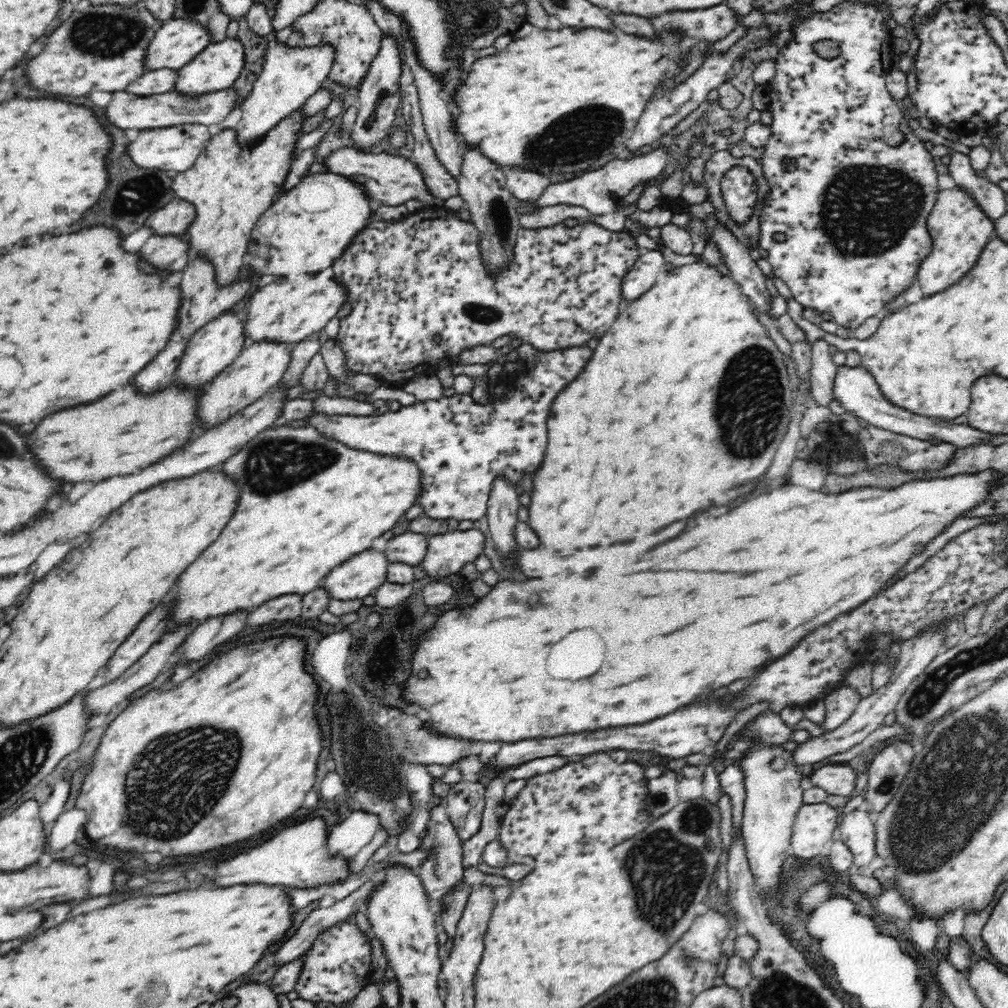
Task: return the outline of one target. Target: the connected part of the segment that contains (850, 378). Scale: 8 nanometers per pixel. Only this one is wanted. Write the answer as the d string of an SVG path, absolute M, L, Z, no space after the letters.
M846 365L837 366L836 376L832 385L831 400L837 402L844 412L852 414L854 418L865 420L868 424L898 435L908 436L912 439L924 441L939 441L939 443L952 443L957 447L966 447L972 444L984 443L992 438L980 430L975 430L970 425L956 425L946 421L920 416L903 408L896 408L889 400L883 398L876 380L863 367L849 368Z

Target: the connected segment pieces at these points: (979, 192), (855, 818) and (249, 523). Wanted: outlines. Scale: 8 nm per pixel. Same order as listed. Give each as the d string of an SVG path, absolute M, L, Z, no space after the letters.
M954 152L947 165L949 175L955 187L965 192L991 219L997 219L1007 213L1005 194L996 183L978 175L971 165L968 155Z
M856 810L846 814L838 825L839 840L850 849L852 864L856 868L866 868L876 857L874 821L868 810Z
M282 425L275 429L264 429L252 440L249 440L235 455L230 456L223 463L216 467L212 467L209 472L221 472L227 476L234 484L237 490L237 501L234 507L233 515L230 516L229 522L220 531L220 536L202 552L202 556L198 556L190 568L186 568L180 576L178 582L174 586L174 590L170 590L170 610L166 612L166 632L170 634L180 626L200 626L202 622L210 620L210 618L218 618L218 616L230 616L230 614L238 614L238 612L253 611L261 604L278 598L278 596L286 596L286 594L305 595L312 592L320 586L320 582L330 574L332 568L339 564L350 560L356 554L369 550L372 540L376 536L380 536L385 530L399 519L403 519L404 511L415 504L415 496L419 491L420 479L419 470L413 462L398 460L397 458L384 458L376 456L369 452L354 450L344 446L336 441L328 441L314 430L311 426L299 428L290 428Z

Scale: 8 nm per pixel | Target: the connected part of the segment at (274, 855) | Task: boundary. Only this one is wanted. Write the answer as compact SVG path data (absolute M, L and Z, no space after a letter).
M320 818L308 820L294 828L284 830L276 838L264 842L248 854L236 856L218 866L218 878L214 882L218 886L234 886L244 882L258 884L282 884L282 886L300 886L304 888L320 883L341 881L346 875L345 863L348 859L340 855L328 853L326 825Z

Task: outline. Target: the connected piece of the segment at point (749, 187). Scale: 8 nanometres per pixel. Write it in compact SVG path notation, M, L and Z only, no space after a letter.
M734 166L724 174L722 182L724 203L736 223L746 222L756 211L753 205L756 199L757 186L748 168Z

